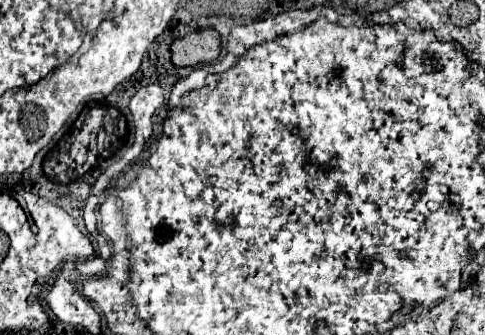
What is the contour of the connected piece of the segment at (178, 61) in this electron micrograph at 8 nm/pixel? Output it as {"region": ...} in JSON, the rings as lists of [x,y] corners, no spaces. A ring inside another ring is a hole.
{"region":[[[198,29],[172,43],[172,63],[176,67],[194,67],[214,61],[220,55],[220,33],[216,29]]]}

